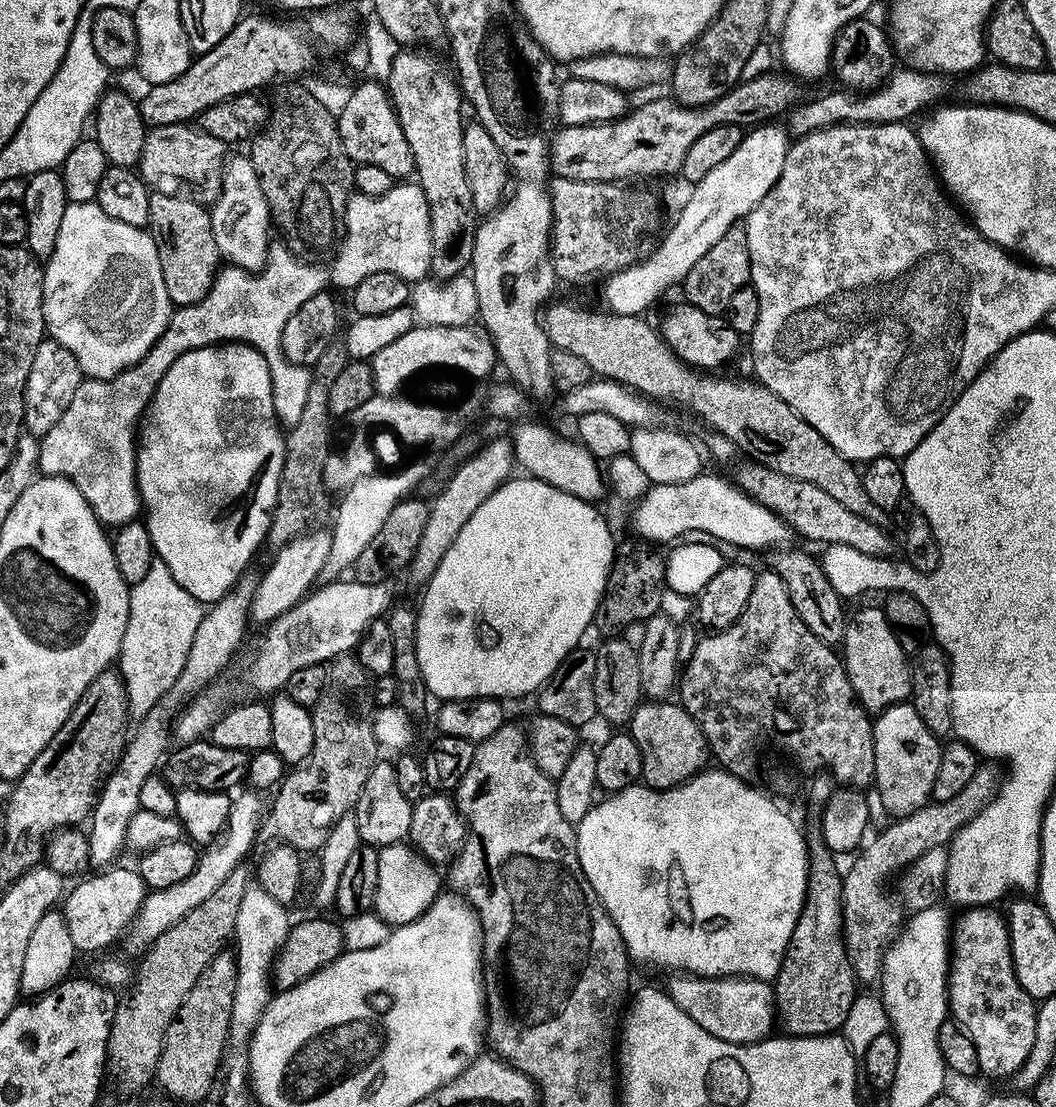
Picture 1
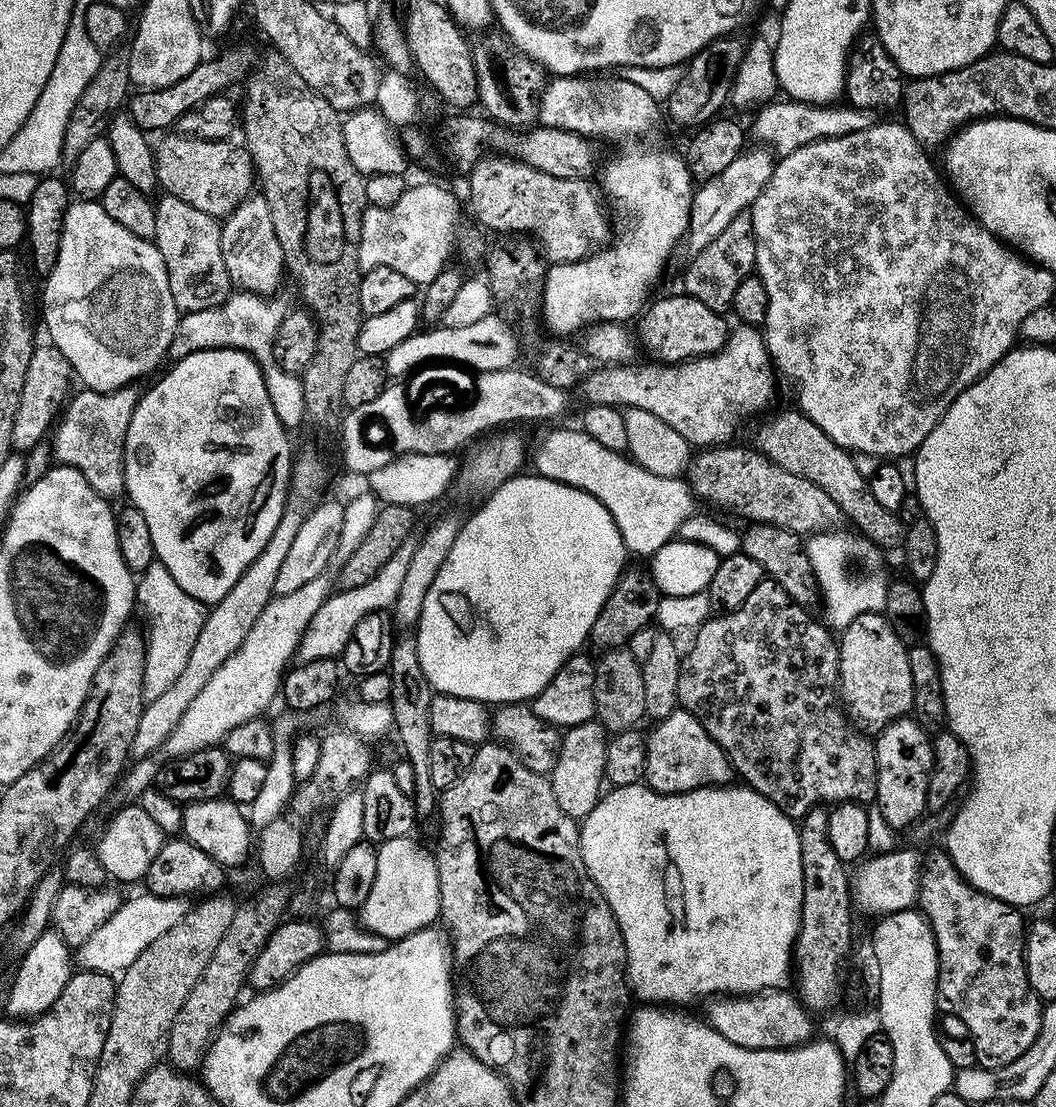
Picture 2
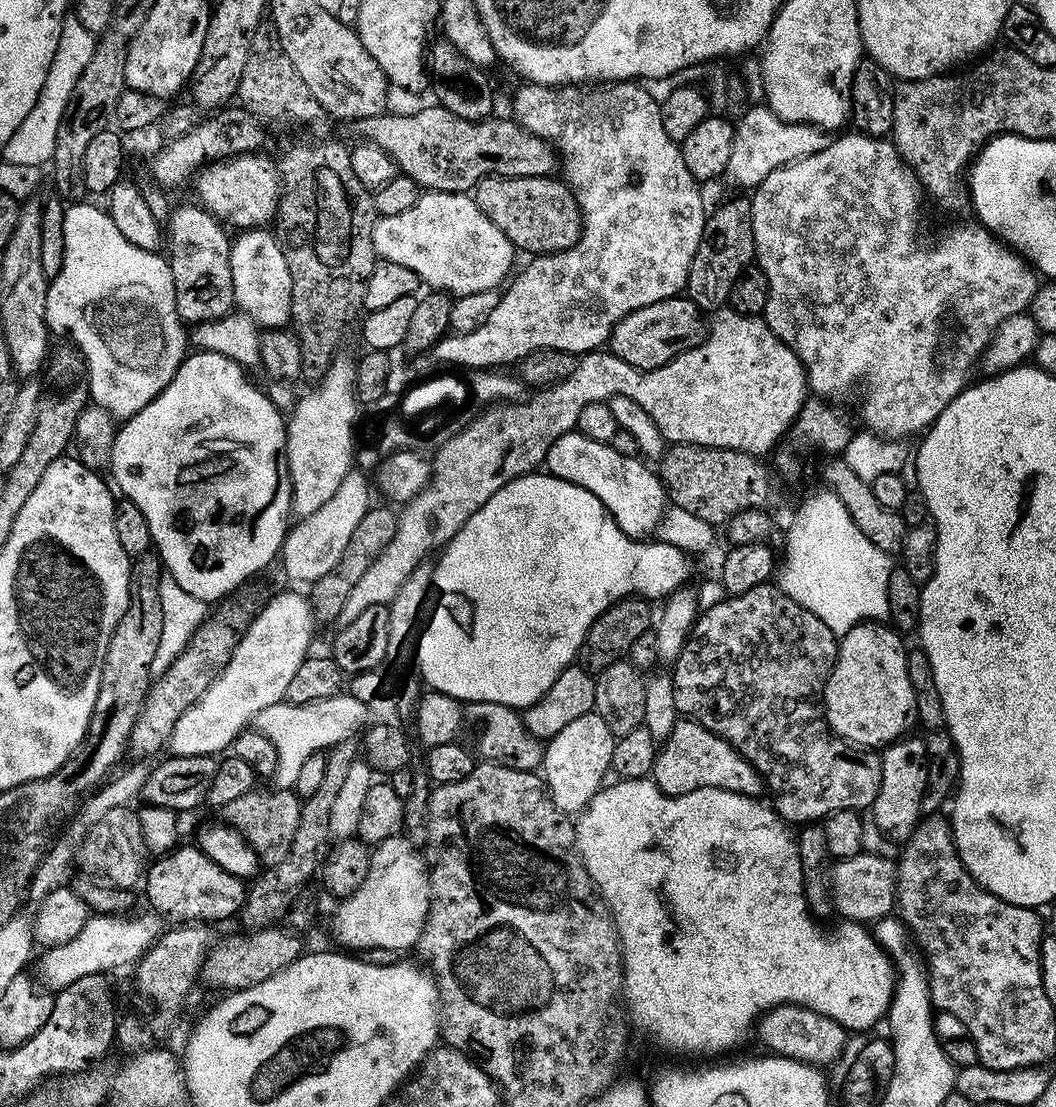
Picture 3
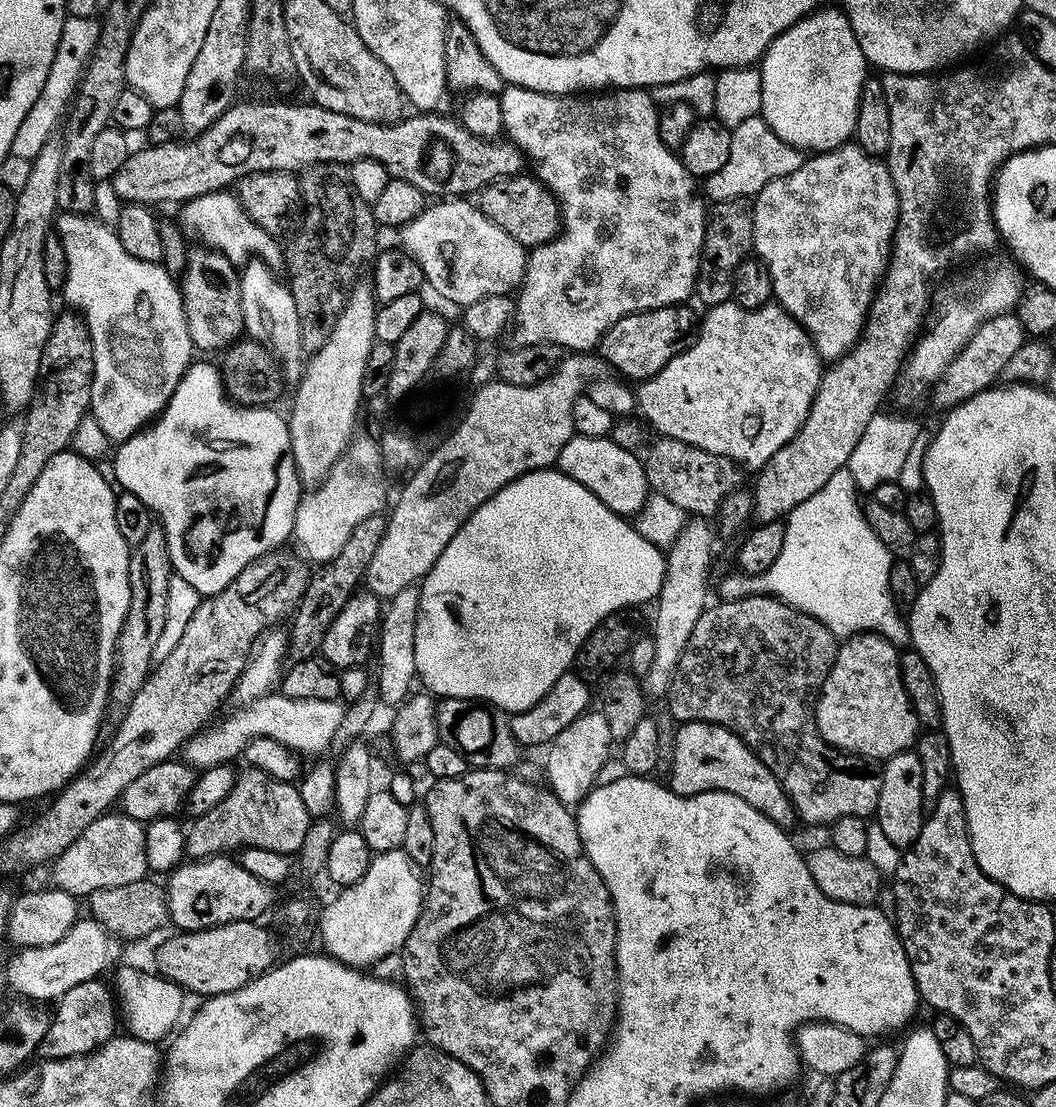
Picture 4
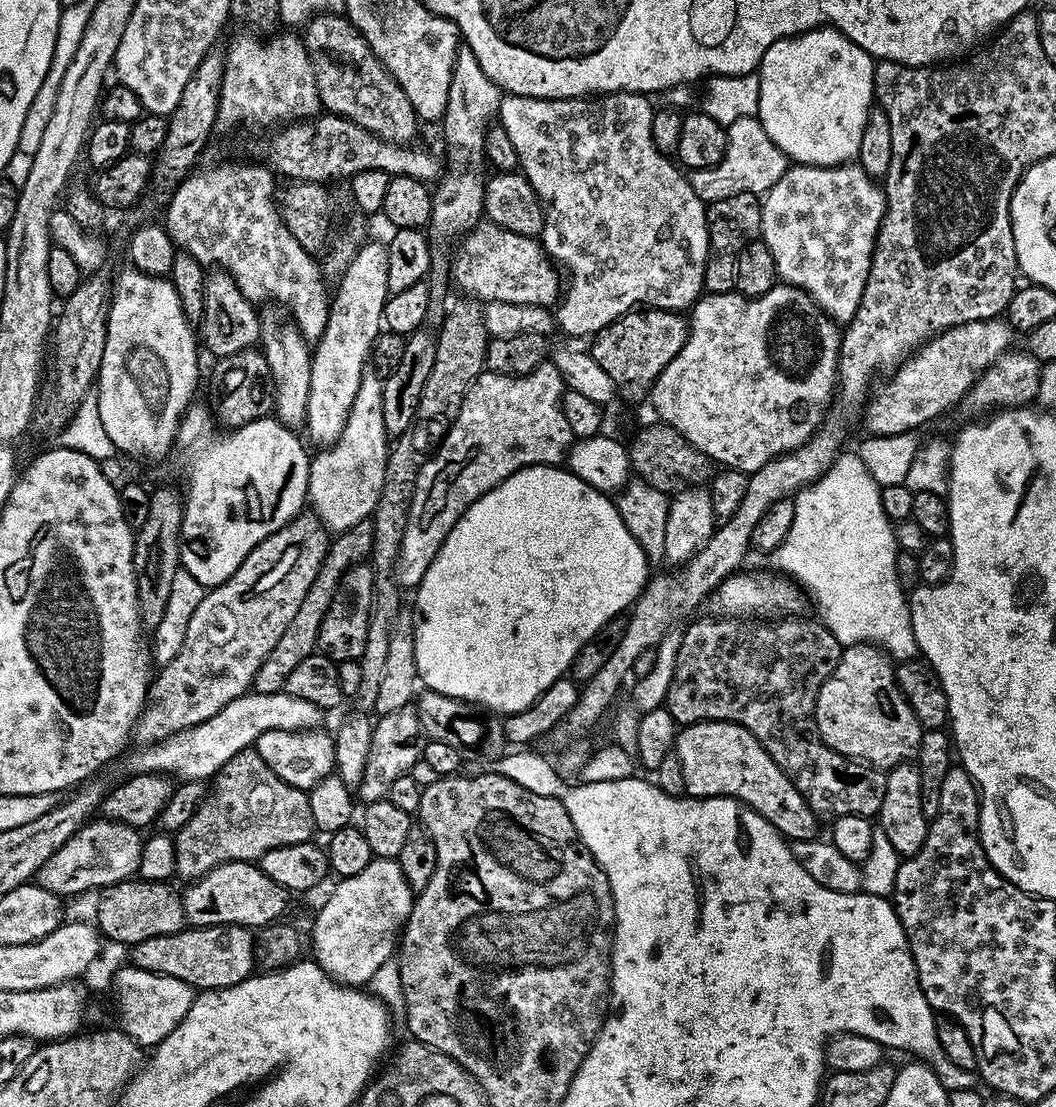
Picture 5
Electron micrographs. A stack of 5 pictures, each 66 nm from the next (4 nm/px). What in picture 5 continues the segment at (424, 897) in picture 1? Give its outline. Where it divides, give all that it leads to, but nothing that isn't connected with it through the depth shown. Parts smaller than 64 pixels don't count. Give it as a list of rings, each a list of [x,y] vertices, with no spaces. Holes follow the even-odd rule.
[[[374,858],[365,870],[339,879],[332,894],[315,913],[312,926],[312,956],[315,963],[334,981],[347,987],[367,985],[382,963],[395,953],[400,933],[408,921],[414,893],[395,859]]]

